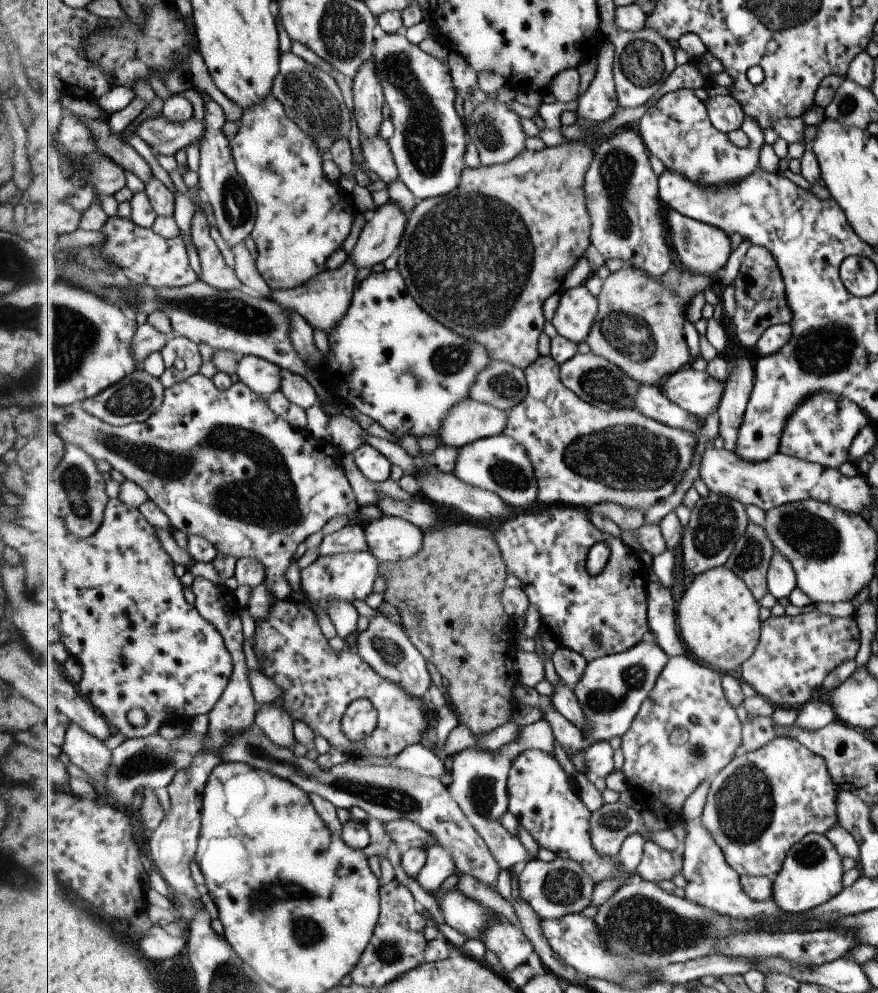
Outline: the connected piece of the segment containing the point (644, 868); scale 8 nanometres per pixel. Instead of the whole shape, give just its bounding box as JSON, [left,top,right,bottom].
[637,841,683,883]

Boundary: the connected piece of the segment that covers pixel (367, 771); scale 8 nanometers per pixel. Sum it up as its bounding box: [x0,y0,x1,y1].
[221,726,502,890]

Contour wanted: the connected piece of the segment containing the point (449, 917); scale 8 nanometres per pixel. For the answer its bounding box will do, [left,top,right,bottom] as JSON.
[434,886,502,941]

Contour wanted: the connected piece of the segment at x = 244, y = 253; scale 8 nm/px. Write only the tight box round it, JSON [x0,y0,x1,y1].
[231,240,272,298]

